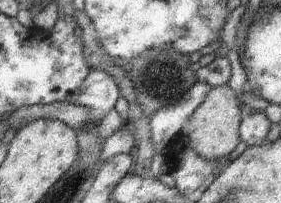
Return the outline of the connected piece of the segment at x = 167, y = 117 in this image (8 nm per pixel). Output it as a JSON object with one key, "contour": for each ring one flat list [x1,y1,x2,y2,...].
{"contour":[[197,81,183,97,181,101,167,105,159,111,155,111,149,120,150,140,153,143,153,151,157,155,164,155,172,141,179,135,179,131,186,126,186,120,193,115,197,107,205,101,212,89,211,85]]}

